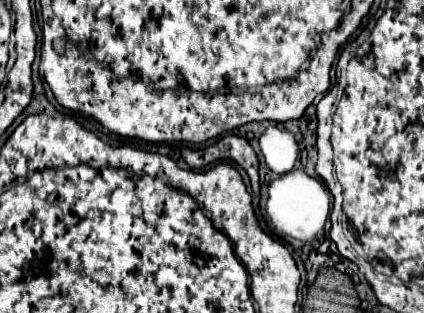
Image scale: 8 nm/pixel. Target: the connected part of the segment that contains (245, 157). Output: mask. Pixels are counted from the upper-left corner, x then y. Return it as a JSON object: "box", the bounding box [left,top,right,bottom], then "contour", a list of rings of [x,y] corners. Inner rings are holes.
{"box":[183,135,259,193],"contour":[[[227,135],[227,137],[219,139],[215,145],[207,147],[207,149],[201,149],[201,151],[183,149],[183,159],[191,167],[205,167],[205,165],[209,165],[213,161],[219,161],[219,159],[231,159],[231,161],[243,165],[243,169],[247,171],[251,181],[255,179],[255,185],[251,185],[253,193],[259,191],[259,175],[257,175],[259,161],[257,161],[257,155],[251,149],[251,145],[241,137]]]}

